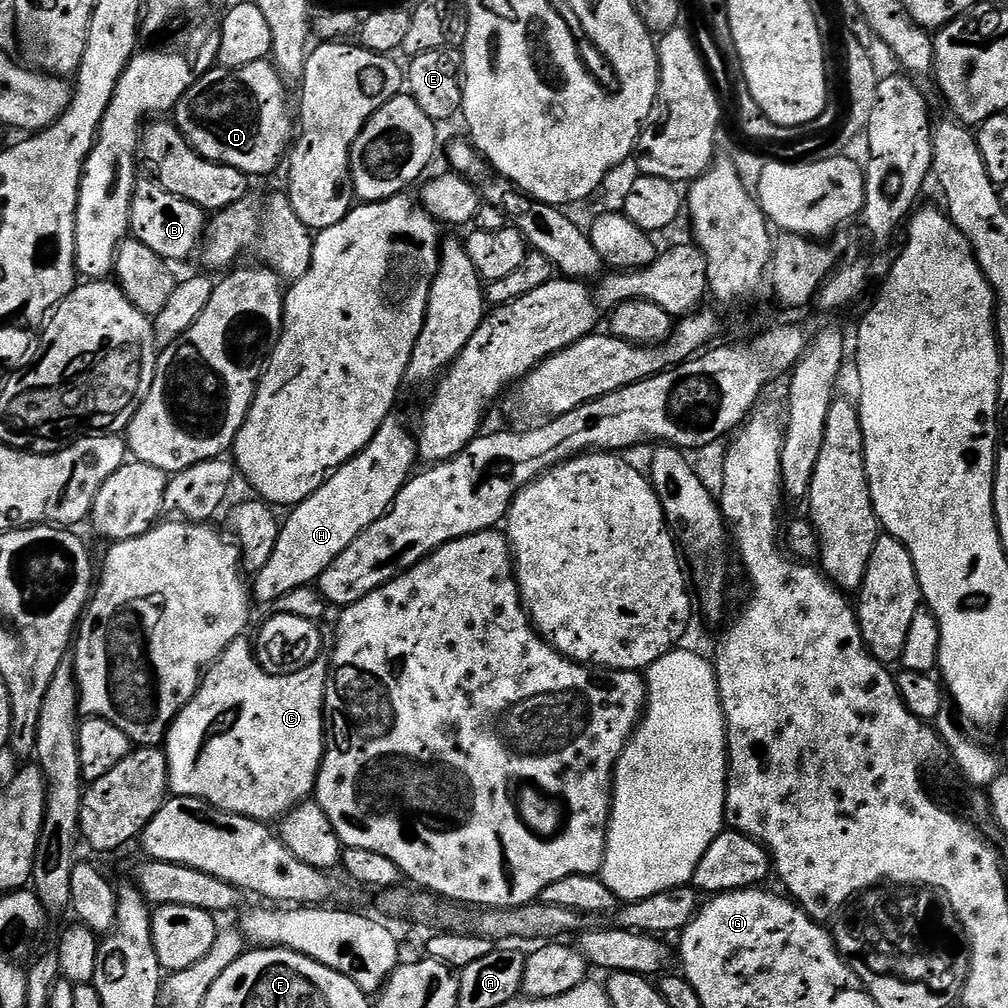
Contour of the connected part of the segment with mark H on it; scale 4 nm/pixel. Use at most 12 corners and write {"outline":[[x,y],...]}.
{"outline":[[396,414],[283,517],[254,576],[272,606],[392,507],[418,464]]}

